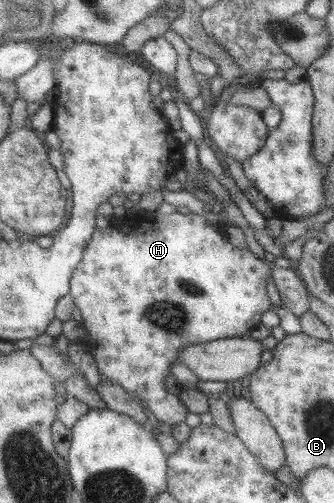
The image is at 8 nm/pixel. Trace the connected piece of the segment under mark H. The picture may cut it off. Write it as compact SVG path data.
M175 211L158 216L147 232L143 228L139 230L139 226L131 232L123 232L114 224L105 230L95 228L70 278L71 292L68 293L82 316L81 333L75 341L83 343L94 356L100 376L123 387L161 422L161 426L184 422L185 405L177 395L165 391L163 378L171 375L169 365L177 359L181 347L248 336L260 324L261 314L271 306L265 292L267 278L271 279L270 268L260 254L251 247L235 248L202 216L193 213L183 215Z

